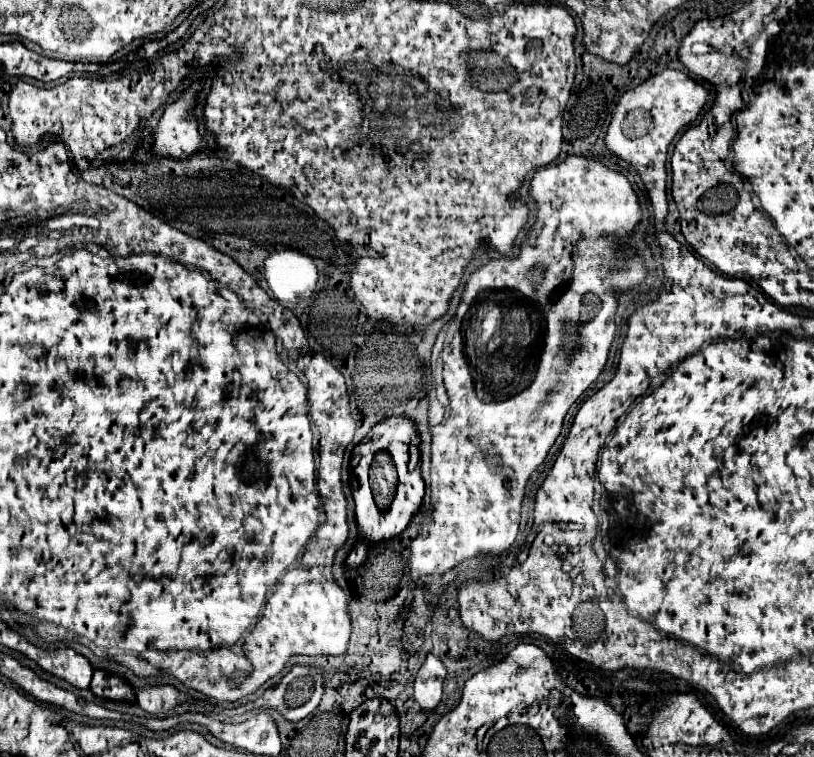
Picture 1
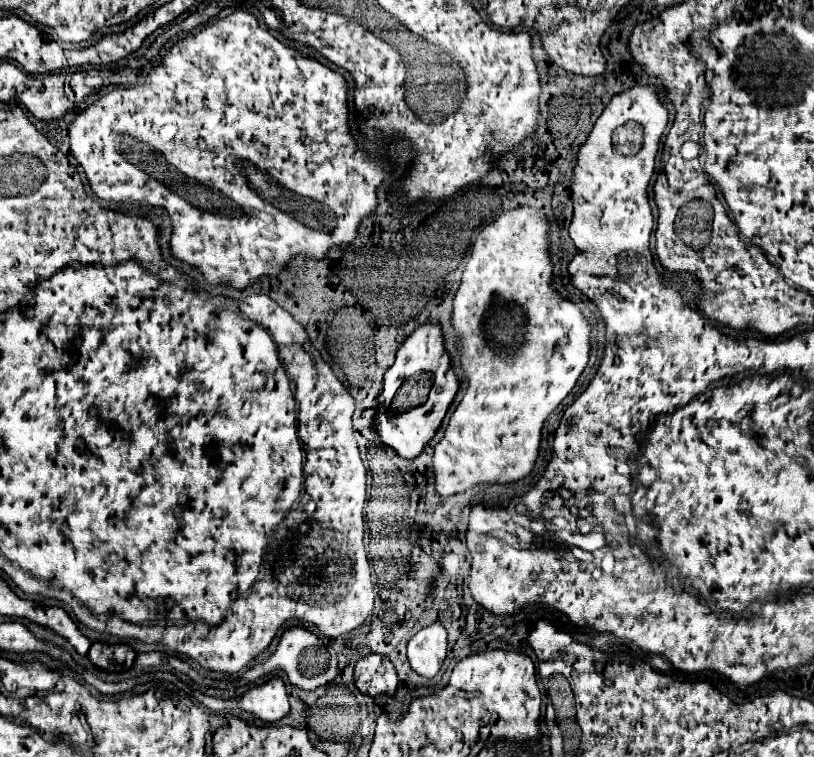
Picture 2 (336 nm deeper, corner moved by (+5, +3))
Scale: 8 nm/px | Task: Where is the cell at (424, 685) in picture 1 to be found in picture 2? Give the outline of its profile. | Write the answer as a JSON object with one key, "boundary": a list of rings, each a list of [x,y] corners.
{"boundary":[[[434,622],[408,640],[408,660],[412,668],[426,676],[434,678],[446,658],[446,628],[440,622]]]}

